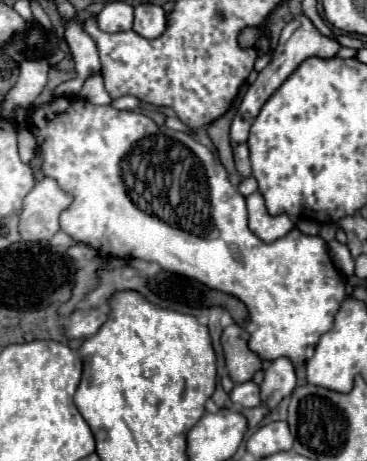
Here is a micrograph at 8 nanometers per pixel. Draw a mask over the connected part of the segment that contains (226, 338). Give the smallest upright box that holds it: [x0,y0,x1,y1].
[221,325,261,383]

